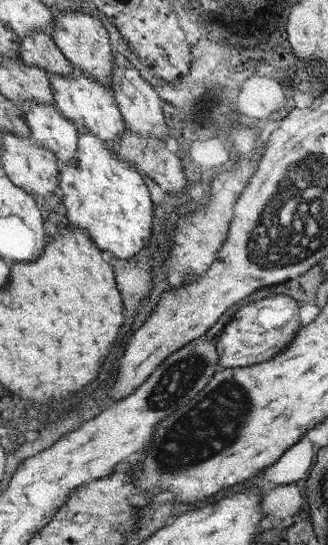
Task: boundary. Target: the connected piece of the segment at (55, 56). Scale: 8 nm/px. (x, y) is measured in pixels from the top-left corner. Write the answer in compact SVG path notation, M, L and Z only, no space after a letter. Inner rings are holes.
M41 30L19 38L19 60L23 64L43 68L43 72L51 76L69 76L73 68L71 62L55 46L53 38Z

